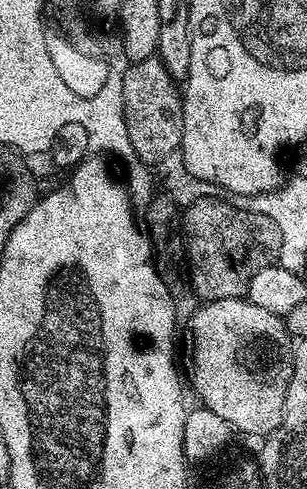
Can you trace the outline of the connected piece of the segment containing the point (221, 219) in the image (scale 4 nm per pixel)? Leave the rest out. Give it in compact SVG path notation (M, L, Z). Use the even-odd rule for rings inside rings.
M203 196L185 207L180 230L181 226L186 233L184 258L188 263L188 282L194 285L202 302L243 297L253 274L275 265L281 256L280 229L275 221L260 212L245 211L233 201Z

